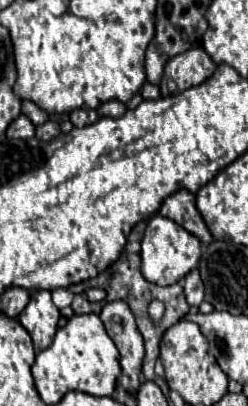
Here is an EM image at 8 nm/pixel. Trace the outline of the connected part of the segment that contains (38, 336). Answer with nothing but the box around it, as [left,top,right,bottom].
[19,291,59,351]

